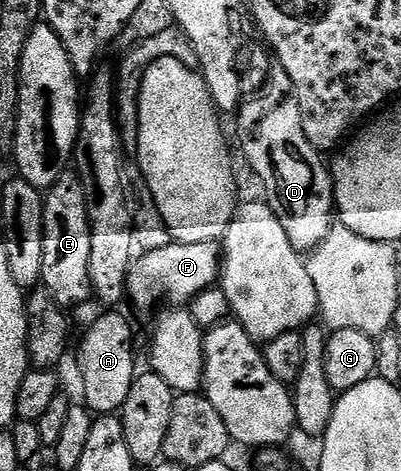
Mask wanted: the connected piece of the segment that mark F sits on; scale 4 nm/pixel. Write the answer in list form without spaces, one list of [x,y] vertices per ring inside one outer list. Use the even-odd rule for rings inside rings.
[[[217,241],[183,244],[174,242],[161,250],[142,252],[129,267],[128,300],[141,309],[149,309],[156,301],[169,301],[170,306],[192,302],[198,293],[216,286],[221,271],[222,254]]]

